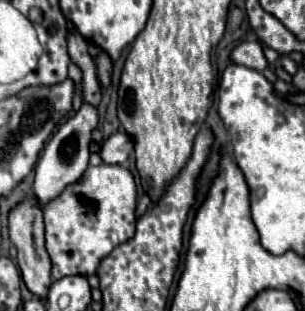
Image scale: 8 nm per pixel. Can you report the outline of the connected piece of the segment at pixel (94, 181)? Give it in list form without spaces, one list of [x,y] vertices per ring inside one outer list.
[[[120,165],[88,167],[80,181],[44,207],[46,251],[52,259],[52,279],[66,275],[94,275],[102,257],[134,235],[136,229],[136,183],[128,169]]]

